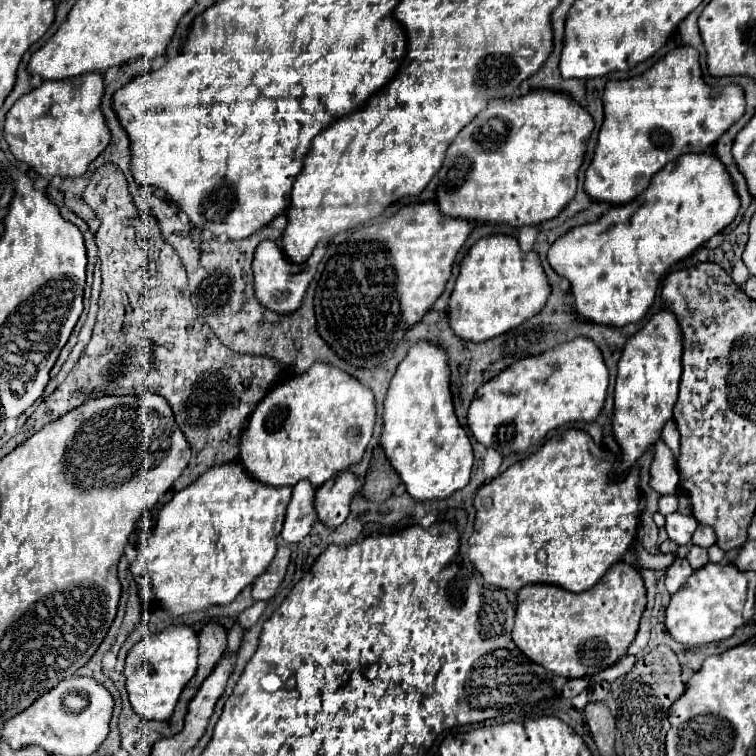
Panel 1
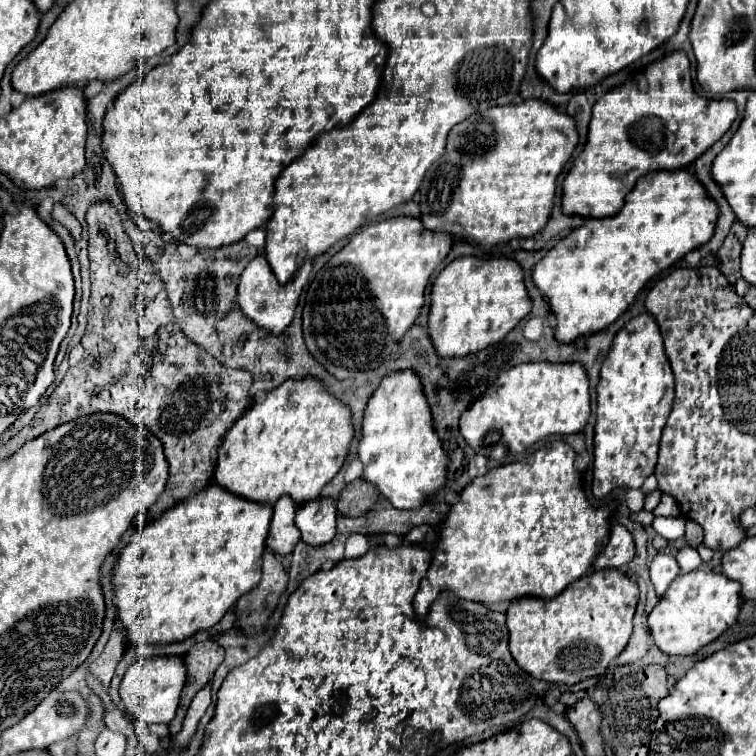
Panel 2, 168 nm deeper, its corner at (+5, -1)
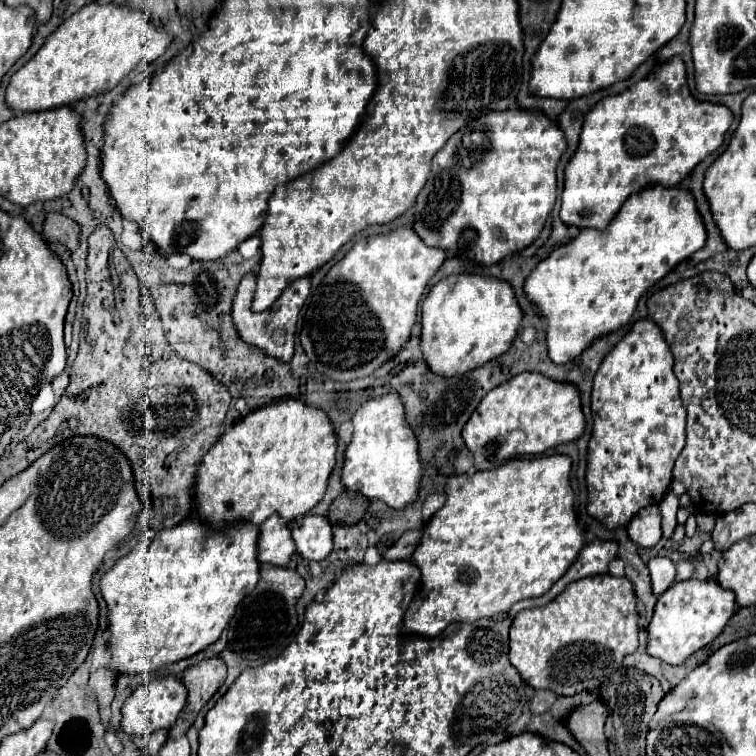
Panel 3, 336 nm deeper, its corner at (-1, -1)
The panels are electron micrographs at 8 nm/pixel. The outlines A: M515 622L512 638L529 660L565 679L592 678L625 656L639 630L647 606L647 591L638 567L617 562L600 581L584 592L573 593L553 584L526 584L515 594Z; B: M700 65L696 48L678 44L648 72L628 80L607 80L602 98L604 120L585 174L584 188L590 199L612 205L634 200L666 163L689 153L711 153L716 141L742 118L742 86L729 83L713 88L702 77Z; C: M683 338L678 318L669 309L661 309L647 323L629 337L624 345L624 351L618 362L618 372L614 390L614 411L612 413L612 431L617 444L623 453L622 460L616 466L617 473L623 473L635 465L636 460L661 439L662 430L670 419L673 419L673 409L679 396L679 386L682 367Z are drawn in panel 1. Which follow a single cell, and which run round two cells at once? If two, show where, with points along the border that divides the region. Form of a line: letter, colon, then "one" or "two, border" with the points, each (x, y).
A: one
B: one
C: one

